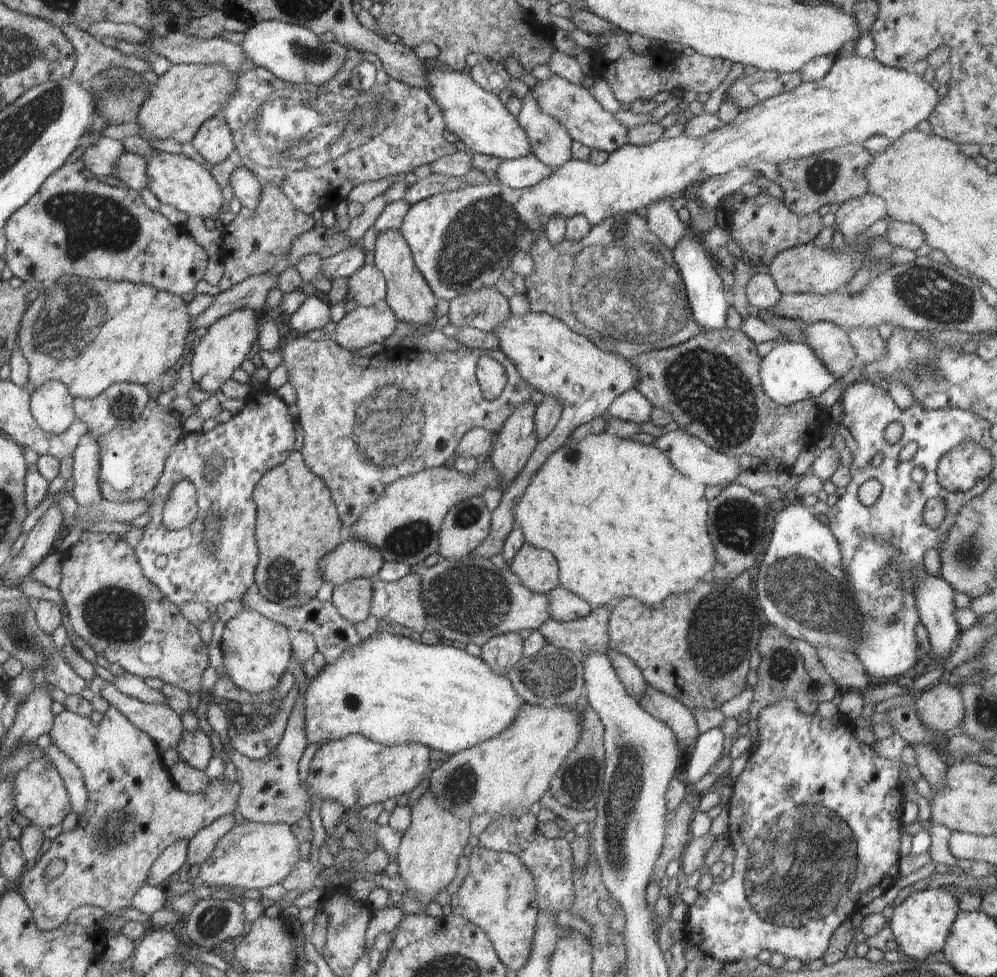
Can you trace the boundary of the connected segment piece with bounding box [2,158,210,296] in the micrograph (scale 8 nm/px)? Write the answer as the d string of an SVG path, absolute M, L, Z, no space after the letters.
M82 158L53 172L28 202L14 211L2 232L7 238L5 263L23 282L34 279L51 284L66 276L79 276L152 285L184 296L203 279L210 257L184 226L172 224L160 211L150 209L138 191L93 175Z

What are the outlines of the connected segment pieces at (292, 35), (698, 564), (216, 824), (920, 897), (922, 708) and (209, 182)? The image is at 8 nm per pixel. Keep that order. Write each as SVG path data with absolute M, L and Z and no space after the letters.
M275 20L251 24L240 44L253 66L272 71L280 80L296 84L312 83L313 86L327 83L340 70L350 50L336 41L320 42L319 36L310 29Z
M588 433L581 439L568 439L556 452L548 456L546 462L533 476L529 487L513 506L513 517L518 530L523 534L526 543L537 549L551 552L559 566L559 579L564 588L581 596L592 610L596 607L610 605L618 596L632 596L640 600L644 606L658 606L670 594L682 594L694 588L702 576L708 576L714 566L712 544L707 531L708 501L704 497L705 486L700 485L682 474L670 459L654 445L644 445L632 439L623 439L610 433Z
M236 812L224 815L218 820L215 820L202 830L199 830L187 842L187 857L185 858L184 868L187 870L191 865L201 866L201 864L211 855L213 848L220 838L231 828L236 825L234 817Z
M939 887L912 892L903 902L895 906L888 925L894 933L897 950L902 957L926 960L932 959L933 954L942 951L960 911L958 902L959 900L950 891Z
M937 682L932 688L925 688L914 710L927 728L943 735L948 735L965 717L961 692L950 683Z
M154 149L150 155L145 156L146 182L150 192L162 204L170 204L188 216L208 218L219 212L223 205L221 188L203 165L196 163L183 152L172 154Z

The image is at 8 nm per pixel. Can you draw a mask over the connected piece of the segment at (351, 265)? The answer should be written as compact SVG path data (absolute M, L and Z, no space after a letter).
M354 245L346 250L340 251L331 257L321 260L325 277L334 280L335 278L349 277L354 274L366 262L366 255L362 247Z

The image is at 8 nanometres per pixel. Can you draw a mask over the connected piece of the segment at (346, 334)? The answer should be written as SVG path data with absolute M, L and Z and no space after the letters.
M385 300L367 307L358 305L339 320L336 324L338 328L330 337L352 352L370 345L384 346L397 322L396 315Z

